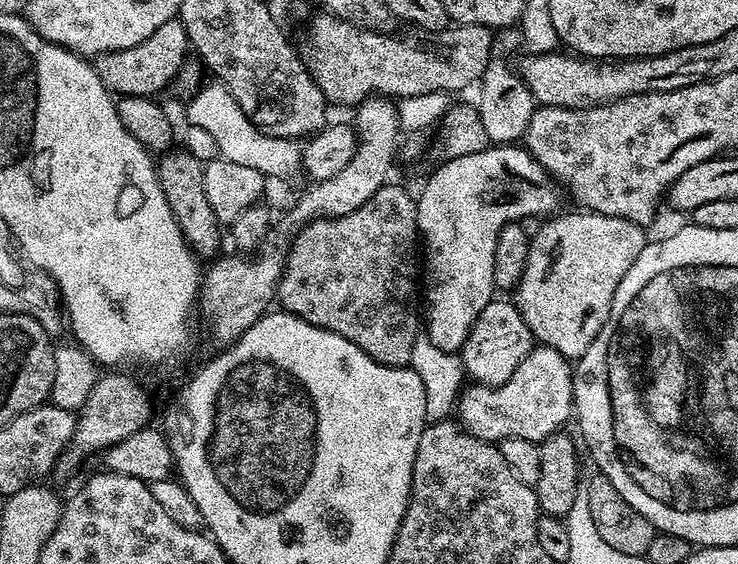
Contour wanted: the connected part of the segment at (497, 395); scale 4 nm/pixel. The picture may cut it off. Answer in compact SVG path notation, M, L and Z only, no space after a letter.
M543 346L533 347L526 358L510 374L510 378L501 384L478 384L469 383L461 391L458 401L458 420L464 425L464 429L483 440L499 442L502 438L526 438L537 442L546 439L550 434L561 431L564 423L574 416L574 401L572 398L572 378L574 375L573 365L558 350Z

